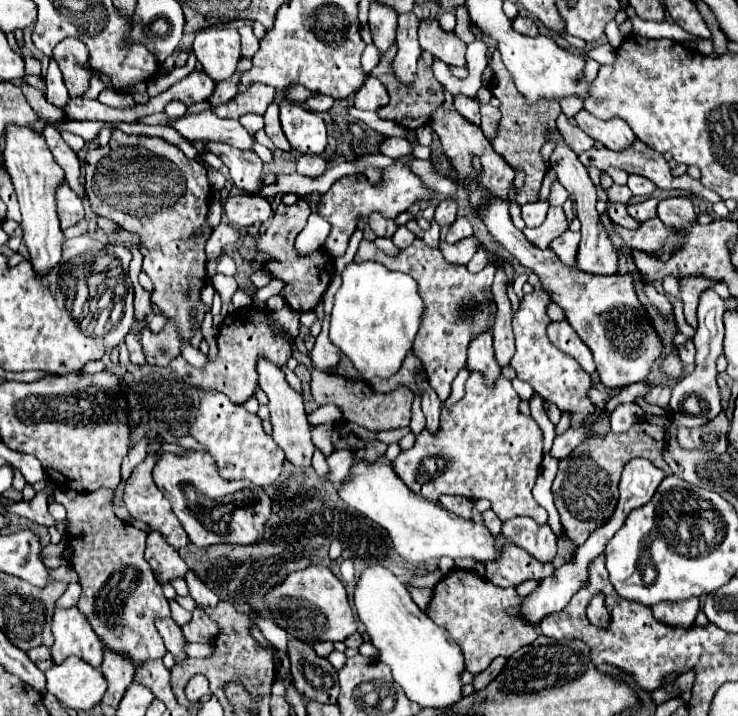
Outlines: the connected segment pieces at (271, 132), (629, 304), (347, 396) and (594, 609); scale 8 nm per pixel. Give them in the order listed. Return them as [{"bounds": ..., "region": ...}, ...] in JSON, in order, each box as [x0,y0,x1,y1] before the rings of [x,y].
[{"bounds":[265,103,291,151],"region":[[[271,103],[267,107],[267,113],[265,113],[265,133],[275,143],[277,149],[281,149],[281,151],[289,151],[291,149],[291,145],[287,145],[287,139],[283,137],[283,131],[281,131],[279,105],[277,103]]]},{"bounds":[475,193,663,387],"region":[[[487,193],[479,209],[475,209],[475,215],[485,223],[487,231],[509,255],[513,255],[525,269],[539,275],[541,285],[549,293],[551,301],[563,307],[567,321],[581,341],[591,349],[603,385],[621,387],[645,379],[651,363],[661,357],[663,343],[649,325],[645,309],[635,297],[631,275],[587,275],[561,263],[551,249],[535,249],[527,237],[513,227],[509,217],[509,199],[489,197]]]},{"bounds":[301,355,413,431],"region":[[[303,355],[301,363],[305,363],[307,369],[311,371],[311,377],[313,377],[311,379],[313,399],[319,405],[335,403],[337,407],[341,407],[345,421],[355,421],[357,425],[363,425],[365,429],[371,429],[371,431],[397,429],[397,427],[407,427],[409,425],[413,393],[407,387],[399,387],[399,389],[395,389],[391,393],[381,395],[381,393],[371,391],[367,381],[349,381],[349,379],[343,379],[343,377],[331,375],[331,373],[315,373],[315,369],[311,369],[311,361],[309,361],[307,355]]]},{"bounds":[587,595,609,627],"region":[[[597,595],[595,599],[591,599],[589,607],[587,607],[587,617],[593,625],[599,625],[599,627],[607,627],[607,621],[609,621],[609,613],[605,609],[605,601],[603,601],[603,595]]]}]

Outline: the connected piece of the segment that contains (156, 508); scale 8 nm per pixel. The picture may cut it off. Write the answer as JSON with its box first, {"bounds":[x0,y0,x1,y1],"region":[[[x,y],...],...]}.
{"bounds":[123,455,187,547],"region":[[[149,455],[143,463],[139,463],[131,477],[127,479],[127,489],[123,493],[123,501],[127,511],[149,525],[153,529],[163,529],[163,537],[175,547],[187,545],[187,533],[179,525],[179,519],[173,515],[169,501],[163,497],[163,493],[155,487],[149,471],[155,465],[155,455]]]}

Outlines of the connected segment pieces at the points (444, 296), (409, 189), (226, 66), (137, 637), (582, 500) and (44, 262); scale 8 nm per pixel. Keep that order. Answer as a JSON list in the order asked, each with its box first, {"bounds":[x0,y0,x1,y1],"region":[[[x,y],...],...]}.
[{"bounds":[357,239,495,401],"region":[[[421,239],[403,249],[397,257],[389,257],[379,251],[371,241],[361,241],[357,255],[357,263],[377,261],[391,271],[403,271],[411,275],[419,285],[419,295],[425,303],[425,311],[421,317],[421,327],[415,337],[413,353],[421,359],[427,369],[429,385],[435,389],[441,401],[449,397],[451,383],[459,369],[467,361],[467,345],[475,333],[481,333],[487,327],[487,309],[483,309],[483,301],[479,301],[479,293],[487,289],[491,293],[491,281],[495,277],[495,267],[487,265],[479,273],[469,273],[463,265],[451,265],[443,259],[439,249],[429,249]]]},{"bounds":[317,155,437,257],"region":[[[405,155],[401,159],[397,159],[391,167],[385,167],[381,171],[381,179],[379,183],[371,183],[367,177],[363,175],[347,175],[337,179],[331,189],[321,195],[321,201],[317,203],[317,213],[327,219],[331,223],[331,233],[325,241],[325,249],[329,251],[329,255],[333,257],[341,257],[347,251],[349,239],[357,229],[357,221],[361,217],[369,217],[371,213],[381,213],[387,219],[395,219],[397,215],[409,211],[413,205],[419,203],[431,203],[437,199],[437,191],[429,189],[423,179],[419,175],[415,175],[411,171],[411,163],[415,159]]]},{"bounds":[193,29,241,81],"region":[[[203,29],[193,41],[193,51],[197,53],[203,71],[215,81],[229,79],[241,57],[237,29]]]},{"bounds":[53,487,171,663],"region":[[[105,487],[92,493],[78,493],[72,489],[55,489],[53,493],[53,499],[65,507],[67,519],[71,521],[71,565],[79,573],[79,583],[83,587],[77,607],[87,615],[103,645],[127,653],[135,663],[161,659],[167,649],[153,621],[171,615],[169,603],[143,557],[147,533],[113,515],[111,493],[113,491]]]},{"bounds":[553,421,671,545],"region":[[[641,421],[633,425],[625,433],[595,433],[587,437],[575,451],[559,461],[559,473],[561,477],[559,485],[553,485],[553,497],[555,507],[561,515],[561,525],[565,529],[565,535],[575,543],[583,545],[591,531],[595,531],[599,525],[611,517],[611,511],[615,509],[615,501],[619,497],[617,485],[623,471],[623,465],[635,457],[649,459],[655,467],[671,475],[669,465],[663,459],[663,447],[665,447],[665,429],[659,425],[653,425],[649,421]]]},{"bounds":[5,125,65,277],"region":[[[7,125],[5,133],[5,169],[11,175],[11,181],[15,185],[15,193],[19,197],[21,205],[21,229],[23,229],[23,243],[29,251],[29,261],[35,269],[37,277],[45,277],[53,271],[55,265],[61,261],[61,243],[63,243],[63,231],[59,227],[59,219],[55,215],[55,187],[63,183],[65,173],[53,159],[45,137],[31,127],[19,127],[19,125]]]}]

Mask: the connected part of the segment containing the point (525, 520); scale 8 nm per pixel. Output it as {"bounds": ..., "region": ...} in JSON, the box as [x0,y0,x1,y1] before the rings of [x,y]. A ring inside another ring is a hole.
{"bounds":[503,517,557,563],"region":[[[515,517],[503,523],[503,531],[507,531],[507,537],[515,545],[541,563],[549,563],[557,555],[557,537],[549,525],[537,525],[529,517]]]}

